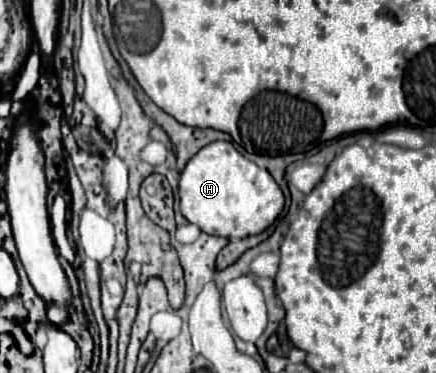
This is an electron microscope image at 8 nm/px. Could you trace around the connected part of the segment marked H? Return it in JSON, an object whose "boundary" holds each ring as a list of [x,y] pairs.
{"boundary":[[[229,141],[205,145],[181,171],[179,197],[183,217],[207,235],[243,239],[269,229],[285,207],[285,197],[267,169],[245,159]]]}

